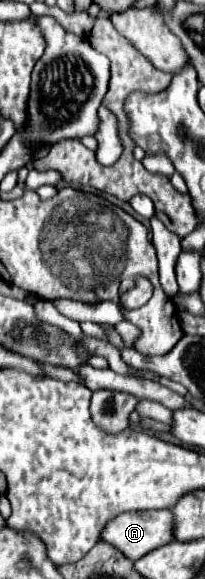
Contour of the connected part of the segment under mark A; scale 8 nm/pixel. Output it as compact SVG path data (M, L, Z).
M168 510L124 512L106 522L100 538L126 558L138 560L146 552L172 540L172 516Z

